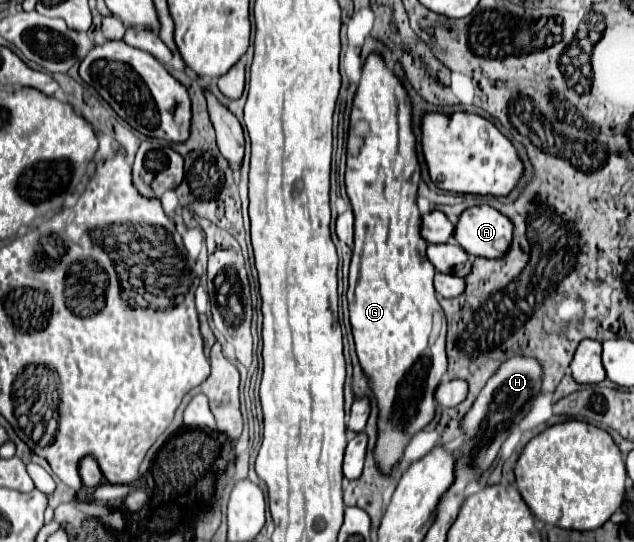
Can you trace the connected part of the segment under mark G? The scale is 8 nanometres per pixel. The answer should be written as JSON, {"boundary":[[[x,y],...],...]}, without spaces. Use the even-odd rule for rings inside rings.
{"boundary":[[[372,53],[364,63],[350,119],[352,127],[358,121],[366,121],[368,133],[364,137],[356,137],[356,133],[350,133],[348,139],[346,191],[352,203],[356,229],[346,297],[356,353],[378,405],[378,439],[374,447],[374,461],[382,475],[392,475],[410,439],[420,433],[436,415],[434,391],[440,385],[448,367],[446,317],[436,299],[436,291],[432,285],[434,267],[426,259],[426,241],[420,235],[422,219],[416,207],[420,165],[416,157],[416,139],[412,133],[410,97],[398,77],[384,65],[382,57],[376,53]]]}

